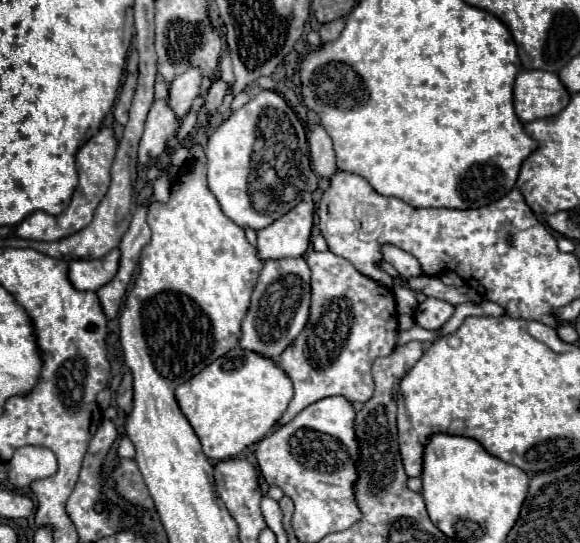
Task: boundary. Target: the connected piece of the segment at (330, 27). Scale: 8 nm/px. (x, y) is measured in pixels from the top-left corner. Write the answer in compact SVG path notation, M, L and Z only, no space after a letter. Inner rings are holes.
M333 20L333 22L327 22L319 28L319 34L321 34L321 40L335 40L339 34L341 34L341 28L345 26L345 20Z

